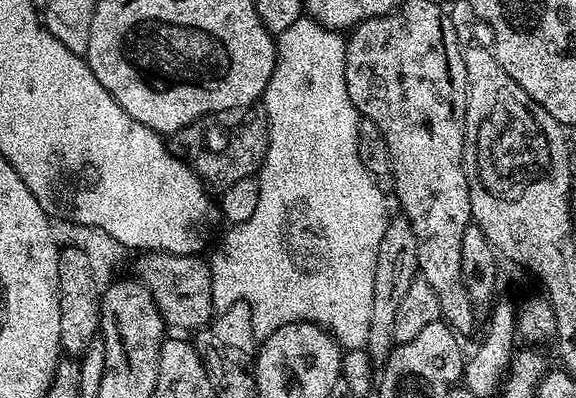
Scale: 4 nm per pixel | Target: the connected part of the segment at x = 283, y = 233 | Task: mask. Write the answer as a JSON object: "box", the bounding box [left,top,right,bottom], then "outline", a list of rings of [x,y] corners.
{"box":[210,16,390,351],"outline":[[[311,16],[300,18],[296,23],[286,28],[276,38],[276,67],[270,78],[270,84],[264,89],[263,105],[268,105],[266,111],[268,131],[268,151],[264,157],[264,164],[258,171],[260,191],[254,208],[254,216],[242,224],[232,226],[229,234],[220,242],[220,247],[210,257],[212,272],[212,308],[219,312],[229,310],[236,302],[247,302],[252,309],[252,317],[256,322],[314,322],[323,330],[330,331],[333,339],[345,351],[362,350],[367,344],[370,331],[370,310],[374,295],[375,261],[378,259],[379,244],[382,234],[386,232],[390,219],[388,206],[384,203],[385,191],[376,187],[376,181],[362,168],[362,160],[358,160],[358,128],[361,115],[356,113],[354,104],[350,100],[350,92],[346,92],[346,68],[344,67],[344,48],[346,38],[343,33],[331,30],[317,22]]]}

